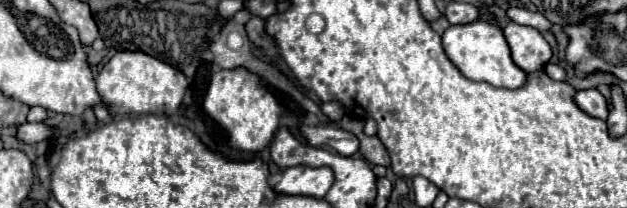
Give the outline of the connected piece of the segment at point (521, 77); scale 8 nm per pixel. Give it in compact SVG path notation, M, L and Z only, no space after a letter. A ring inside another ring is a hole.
M475 21L469 25L455 25L443 33L443 49L453 65L471 81L485 81L495 87L519 89L527 83L527 73L515 65L511 51L503 37L503 31L487 21Z

